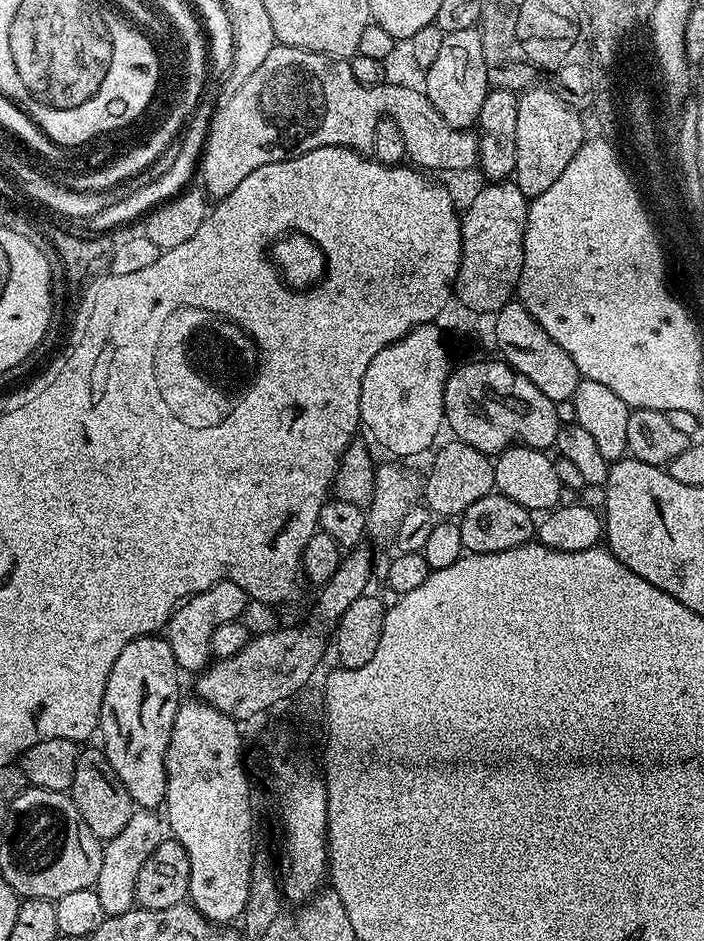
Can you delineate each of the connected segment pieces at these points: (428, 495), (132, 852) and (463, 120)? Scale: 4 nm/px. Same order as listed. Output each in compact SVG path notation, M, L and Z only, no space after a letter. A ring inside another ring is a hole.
M455 438L449 439L449 444L444 444L435 449L436 457L432 460L432 469L422 480L422 500L428 505L431 512L440 518L456 518L465 512L478 498L493 495L496 479L494 470L496 465L493 457L468 446ZM441 446L441 448L440 448ZM440 448L440 449L439 449Z
M136 808L130 822L122 826L121 833L114 834L114 838L107 840L102 854L102 870L98 870L94 885L105 916L117 916L134 907L138 874L146 863L146 858L150 858L150 854L154 854L154 850L158 850L165 839L166 824L161 813L147 808Z
M476 28L458 30L445 35L438 58L427 65L422 90L428 95L428 101L455 128L471 129L480 116L482 102L490 91L488 67L482 54L482 38Z

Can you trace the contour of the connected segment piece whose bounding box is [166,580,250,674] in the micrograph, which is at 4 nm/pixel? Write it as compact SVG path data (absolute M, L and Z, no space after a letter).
M223 580L183 601L166 625L166 639L170 650L174 650L177 668L185 673L192 672L191 674L203 672L213 659L210 638L214 638L214 630L222 626L222 622L241 619L249 599L242 586L238 586L233 580Z

